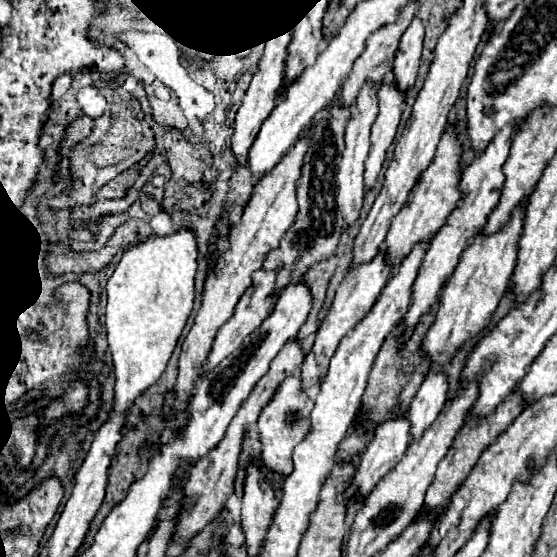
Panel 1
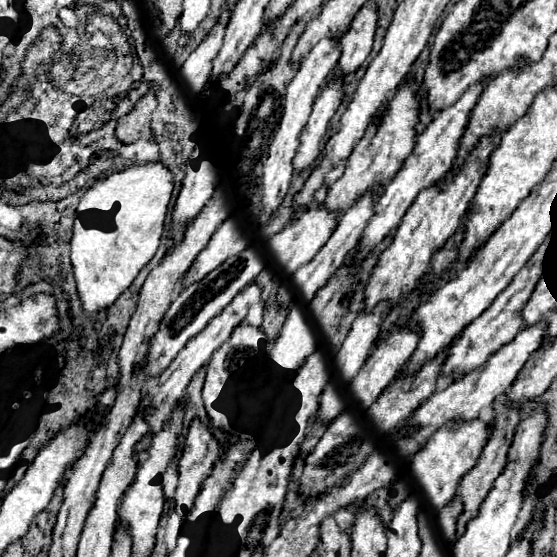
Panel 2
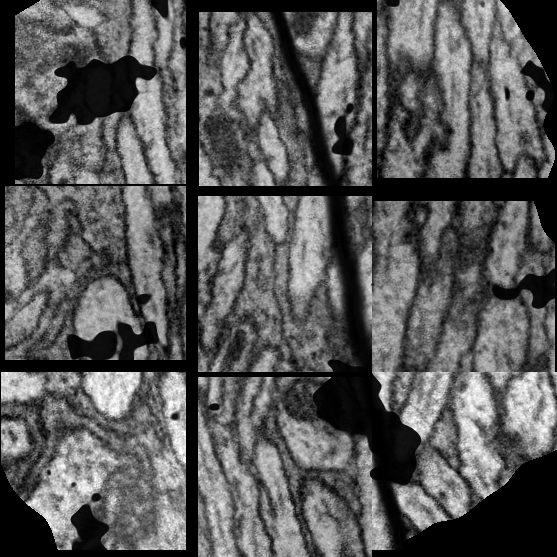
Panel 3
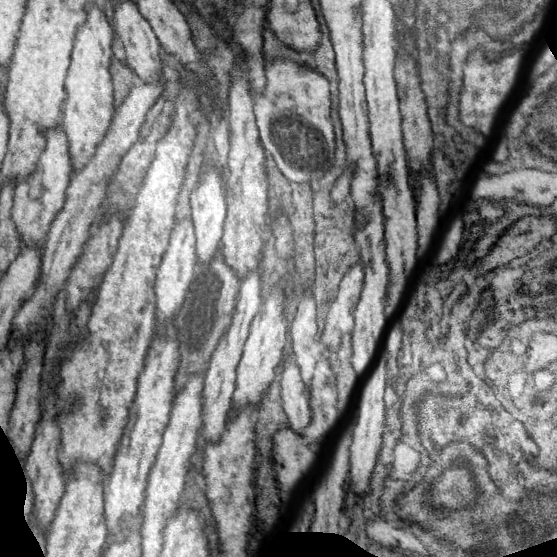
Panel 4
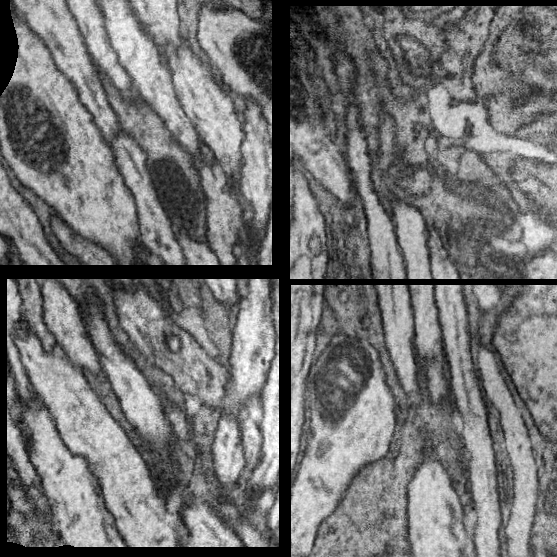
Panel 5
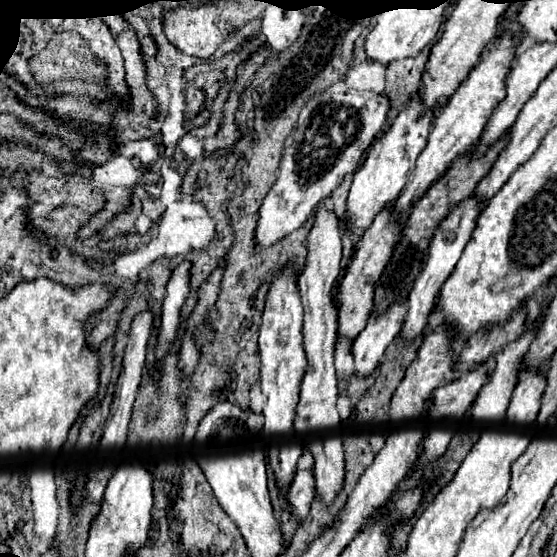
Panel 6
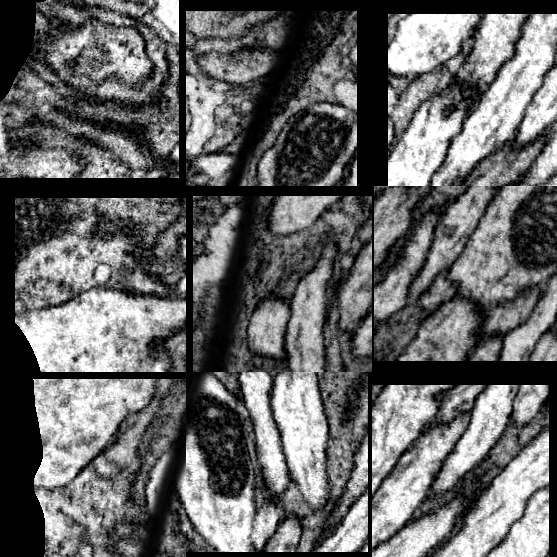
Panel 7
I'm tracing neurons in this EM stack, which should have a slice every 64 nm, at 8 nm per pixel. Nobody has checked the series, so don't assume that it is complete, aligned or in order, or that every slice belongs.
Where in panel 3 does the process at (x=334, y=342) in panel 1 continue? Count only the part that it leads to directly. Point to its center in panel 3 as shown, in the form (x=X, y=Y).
(x=317, y=217)

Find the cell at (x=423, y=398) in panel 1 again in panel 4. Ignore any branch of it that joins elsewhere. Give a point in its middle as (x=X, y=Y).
(x=176, y=265)

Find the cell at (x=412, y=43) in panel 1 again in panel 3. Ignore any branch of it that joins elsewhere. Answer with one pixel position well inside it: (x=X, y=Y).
(x=259, y=89)

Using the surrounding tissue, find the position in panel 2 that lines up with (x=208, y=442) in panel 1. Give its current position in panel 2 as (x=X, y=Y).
(x=156, y=376)

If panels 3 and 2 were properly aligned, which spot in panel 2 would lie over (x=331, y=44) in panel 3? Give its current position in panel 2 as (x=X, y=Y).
(x=462, y=91)

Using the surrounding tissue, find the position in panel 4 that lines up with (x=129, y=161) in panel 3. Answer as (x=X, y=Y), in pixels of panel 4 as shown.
(x=397, y=393)

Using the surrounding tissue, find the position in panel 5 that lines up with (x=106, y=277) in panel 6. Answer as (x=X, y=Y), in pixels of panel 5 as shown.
(x=485, y=240)

